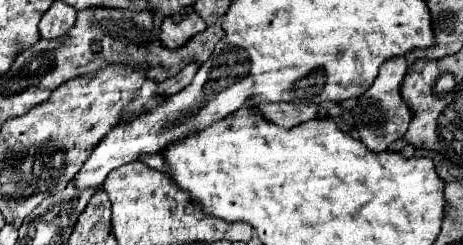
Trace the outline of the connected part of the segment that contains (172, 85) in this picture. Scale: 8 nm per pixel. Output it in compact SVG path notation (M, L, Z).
M199 62L187 64L179 74L175 74L175 76L163 80L163 82L157 86L157 92L163 92L163 94L167 94L167 96L181 92L187 84L191 84L191 80L193 80L193 76L197 74L197 70L199 70Z

